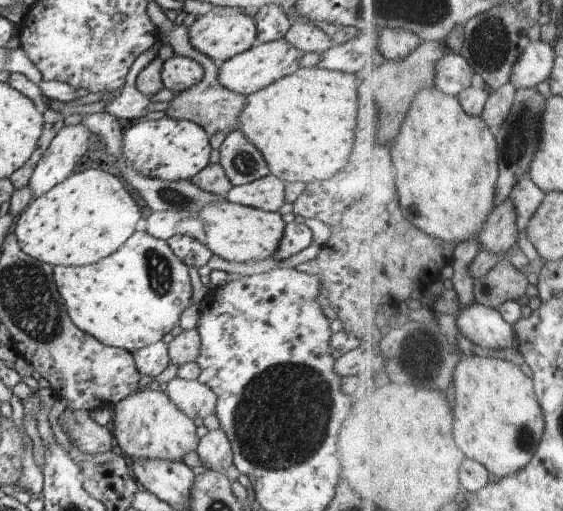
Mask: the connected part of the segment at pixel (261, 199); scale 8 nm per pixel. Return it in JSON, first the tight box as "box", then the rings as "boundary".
{"box":[226,174,285,213],"boundary":[[[269,174],[244,185],[237,185],[227,193],[226,200],[246,207],[276,213],[285,204],[285,183]]]}

